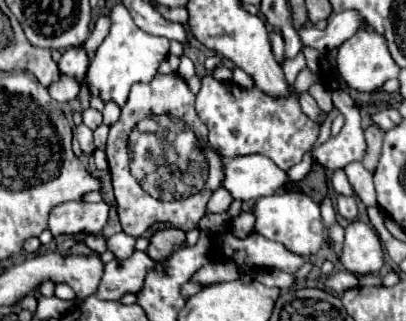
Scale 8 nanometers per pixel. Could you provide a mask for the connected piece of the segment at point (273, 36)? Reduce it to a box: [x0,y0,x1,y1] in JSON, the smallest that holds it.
[270,31,284,63]

